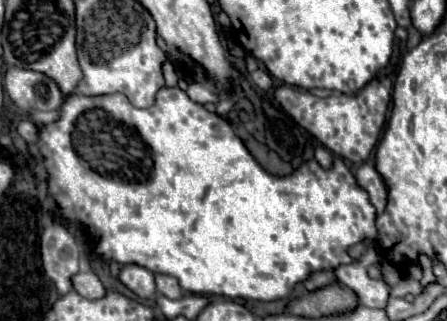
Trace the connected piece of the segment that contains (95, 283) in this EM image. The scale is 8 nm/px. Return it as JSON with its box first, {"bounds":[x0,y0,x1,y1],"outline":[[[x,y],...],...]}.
{"bounds":[72,271,106,299],"outline":[[[92,271],[76,273],[72,277],[72,285],[74,285],[74,291],[78,291],[86,299],[100,299],[106,295],[104,285],[100,283],[100,279]]]}

